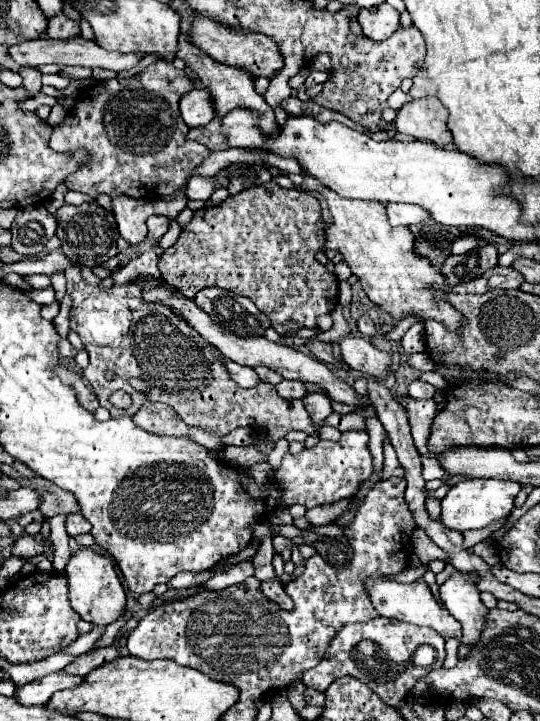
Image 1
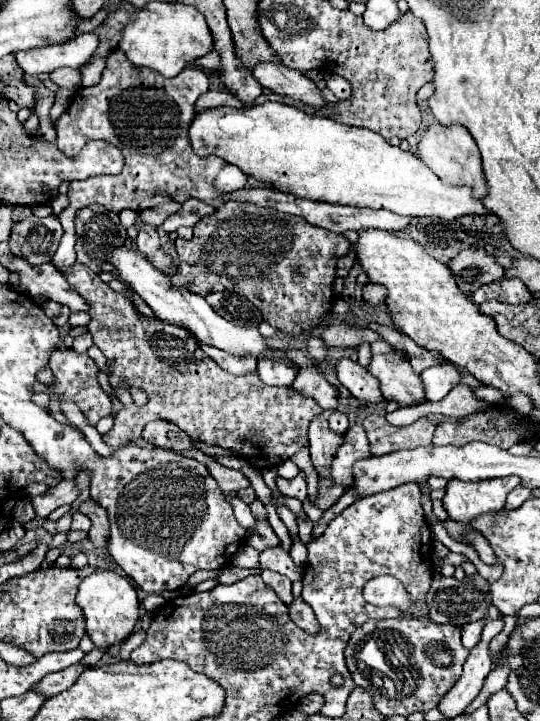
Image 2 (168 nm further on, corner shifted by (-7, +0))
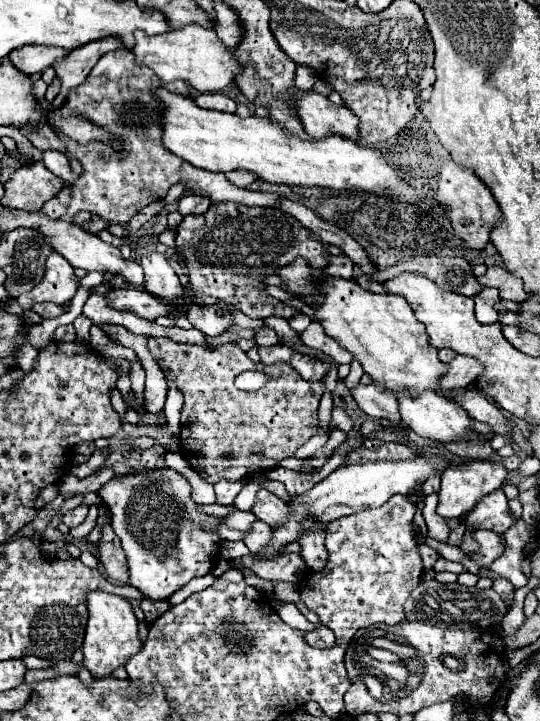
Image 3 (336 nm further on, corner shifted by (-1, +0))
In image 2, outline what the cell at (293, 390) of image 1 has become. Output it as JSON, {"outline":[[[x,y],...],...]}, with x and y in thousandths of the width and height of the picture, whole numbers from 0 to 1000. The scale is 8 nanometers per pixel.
{"outline":[[[528,483],[528,488],[539,491],[539,499],[546,499],[557,508],[543,530],[543,538],[565,549],[583,552],[598,563],[598,569],[624,569],[628,563],[624,541],[598,524],[598,519],[587,513],[587,505],[557,485]]]}

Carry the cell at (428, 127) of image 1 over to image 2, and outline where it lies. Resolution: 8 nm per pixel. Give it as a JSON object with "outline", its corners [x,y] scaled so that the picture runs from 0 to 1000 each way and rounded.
{"outline":[[[817,172],[798,175],[776,200],[776,211],[780,211],[780,222],[831,258],[869,258],[876,261],[876,272],[880,277],[894,280],[894,275],[902,272],[902,252],[894,244],[894,230],[891,230],[891,214],[887,205],[880,200],[880,194],[872,191],[872,186],[854,178],[820,178]]]}

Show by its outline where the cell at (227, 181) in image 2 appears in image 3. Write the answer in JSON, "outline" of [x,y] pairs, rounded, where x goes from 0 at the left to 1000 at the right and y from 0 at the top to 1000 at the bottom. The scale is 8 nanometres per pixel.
{"outline":[[[435,236],[435,239],[420,239],[417,241],[420,247],[424,247],[424,252],[428,255],[435,255],[439,261],[457,261],[469,250],[472,250],[472,244],[465,241],[465,239],[454,239],[454,236]]]}

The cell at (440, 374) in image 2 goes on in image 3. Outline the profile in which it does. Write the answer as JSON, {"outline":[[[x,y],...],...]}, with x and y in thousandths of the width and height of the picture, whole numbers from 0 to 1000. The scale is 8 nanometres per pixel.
{"outline":[[[843,494],[831,502],[828,516],[817,521],[813,538],[817,541],[835,541],[835,538],[861,538],[869,535],[880,521],[891,516],[891,508],[883,499],[869,497],[869,494]]]}

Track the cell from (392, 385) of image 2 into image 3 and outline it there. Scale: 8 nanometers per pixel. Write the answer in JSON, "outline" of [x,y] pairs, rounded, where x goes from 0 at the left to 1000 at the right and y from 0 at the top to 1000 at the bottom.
{"outline":[[[735,541],[735,558],[739,558],[739,574],[743,574],[746,588],[757,591],[772,605],[780,605],[802,616],[850,610],[869,596],[876,596],[872,580],[861,574],[861,569],[854,569],[843,558],[835,560],[828,552],[820,552],[806,541],[787,541],[772,549],[765,549],[765,544],[757,544],[757,541]]]}

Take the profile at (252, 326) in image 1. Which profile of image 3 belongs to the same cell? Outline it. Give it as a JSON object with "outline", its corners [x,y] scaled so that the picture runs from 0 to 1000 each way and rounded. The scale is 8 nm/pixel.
{"outline":[[[402,416],[402,422],[391,424],[354,424],[346,430],[346,444],[357,455],[372,458],[383,466],[406,466],[424,452],[431,452],[431,422],[417,422],[413,416]]]}

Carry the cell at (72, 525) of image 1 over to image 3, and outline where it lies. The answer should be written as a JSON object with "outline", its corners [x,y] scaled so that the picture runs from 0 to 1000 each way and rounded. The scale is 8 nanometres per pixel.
{"outline":[[[150,699],[150,702],[143,702],[139,707],[124,710],[124,713],[113,718],[113,724],[124,727],[128,732],[139,732],[139,730],[146,730],[146,727],[157,721],[157,716],[161,716],[161,702]]]}

